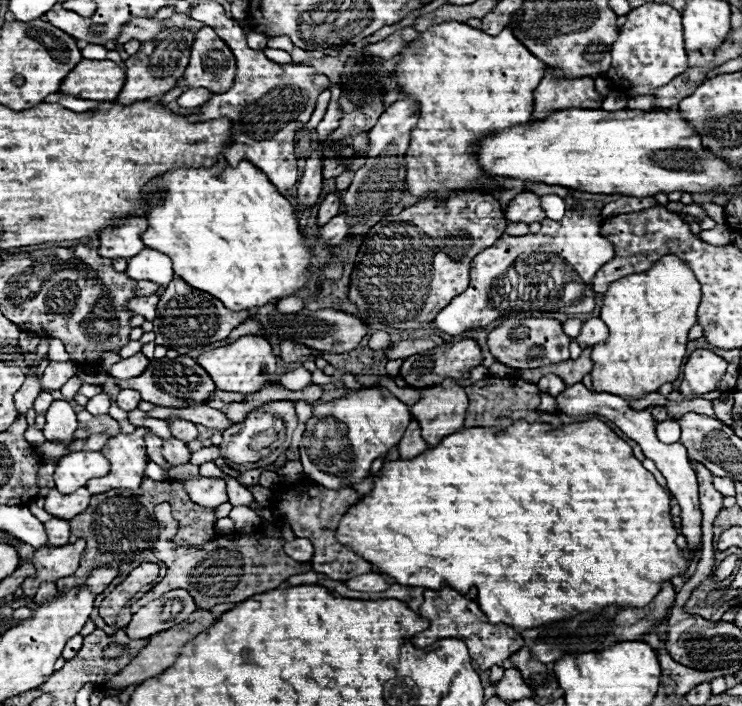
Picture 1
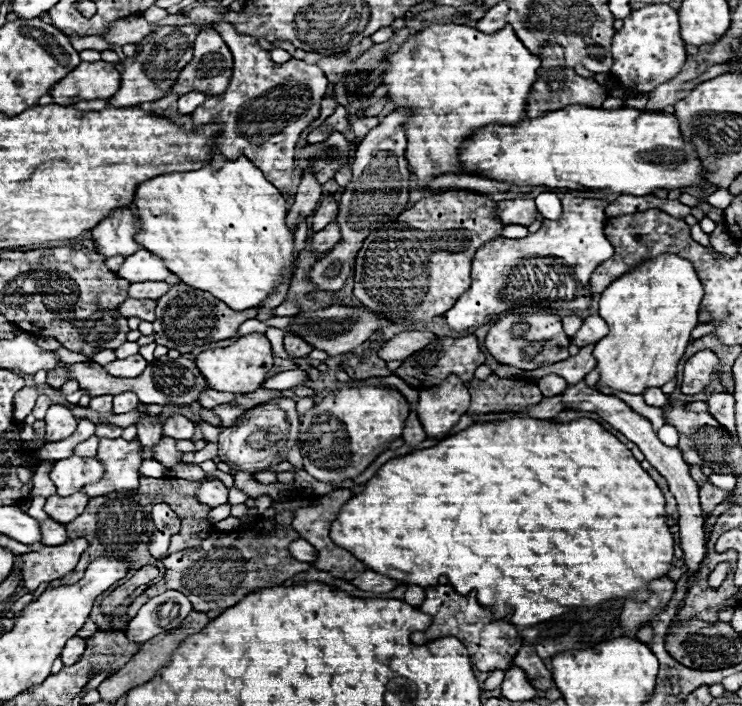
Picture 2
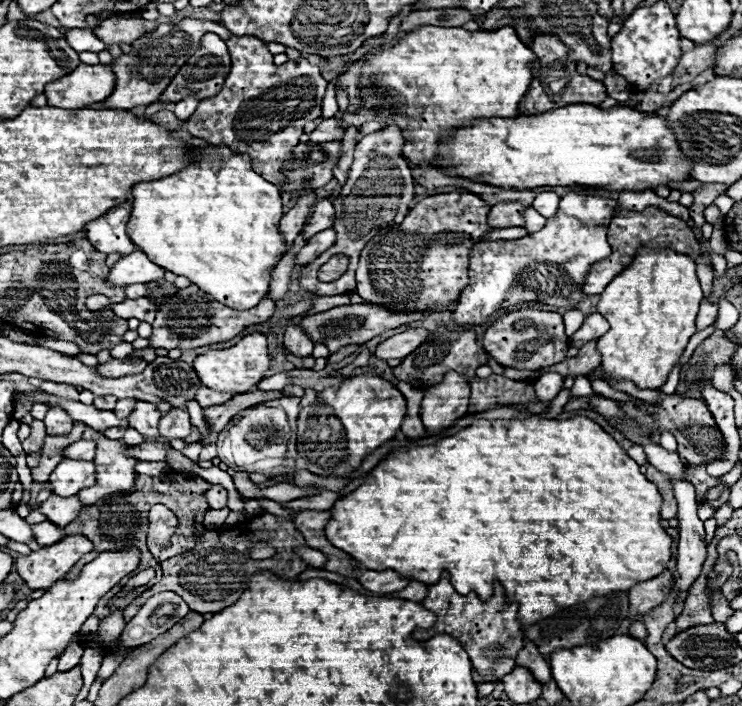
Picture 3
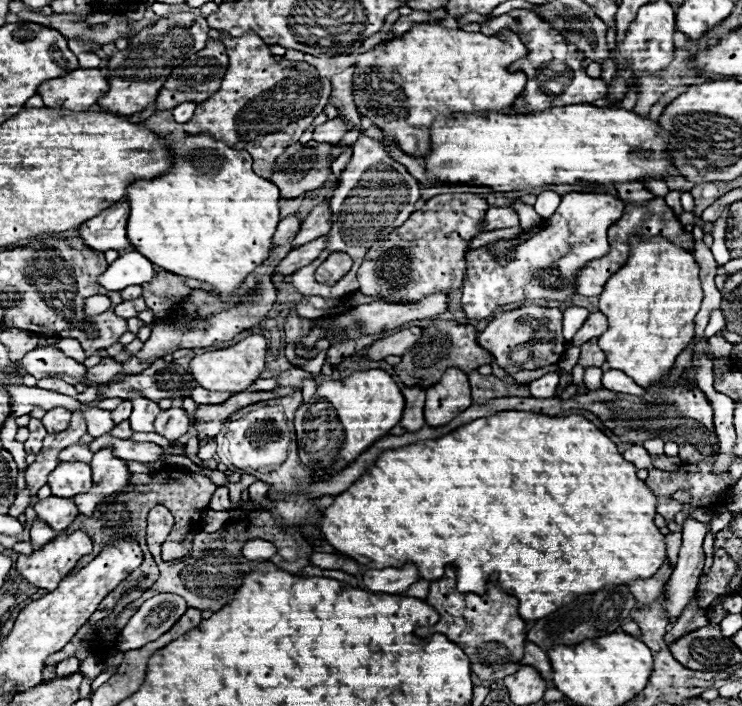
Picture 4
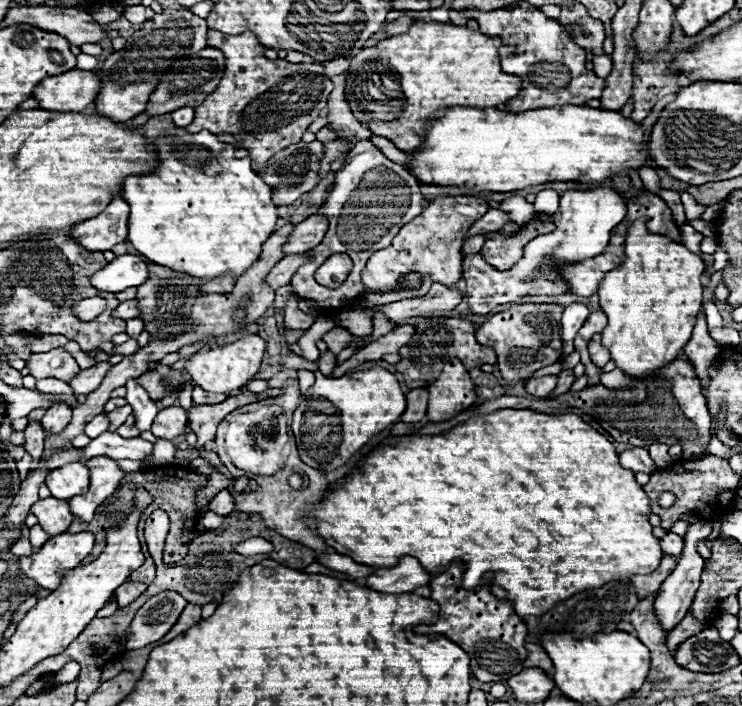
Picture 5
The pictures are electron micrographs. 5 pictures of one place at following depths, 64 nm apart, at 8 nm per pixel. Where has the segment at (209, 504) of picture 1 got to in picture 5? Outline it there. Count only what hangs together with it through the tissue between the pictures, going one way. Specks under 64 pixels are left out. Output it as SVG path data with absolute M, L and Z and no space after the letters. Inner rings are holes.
M224 488L220 490L212 500L210 500L210 510L216 512L216 514L222 514L222 516L228 516L232 510L234 510L234 498L232 494Z

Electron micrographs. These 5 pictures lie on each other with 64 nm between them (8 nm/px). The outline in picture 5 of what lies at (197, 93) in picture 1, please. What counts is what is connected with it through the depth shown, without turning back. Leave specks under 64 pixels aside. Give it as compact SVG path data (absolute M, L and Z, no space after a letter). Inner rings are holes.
M182 106L182 108L178 108L178 110L174 110L172 112L172 118L174 118L174 124L176 126L188 126L190 122L192 122L192 118L194 118L194 108L192 106Z

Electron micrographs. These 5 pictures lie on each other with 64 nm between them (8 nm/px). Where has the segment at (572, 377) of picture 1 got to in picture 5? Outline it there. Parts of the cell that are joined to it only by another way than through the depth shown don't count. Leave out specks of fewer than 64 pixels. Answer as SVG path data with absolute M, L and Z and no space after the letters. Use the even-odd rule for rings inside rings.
M596 334L590 342L588 342L588 354L590 354L590 360L596 364L596 366L604 366L606 362L610 362L610 352L600 344L600 334Z

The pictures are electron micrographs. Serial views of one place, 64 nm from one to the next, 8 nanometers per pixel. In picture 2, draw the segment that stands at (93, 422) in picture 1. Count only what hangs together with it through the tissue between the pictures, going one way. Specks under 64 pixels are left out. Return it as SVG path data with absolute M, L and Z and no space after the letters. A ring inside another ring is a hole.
M96 424L96 436L104 438L118 438L122 434L122 428L120 426L114 426L114 424Z

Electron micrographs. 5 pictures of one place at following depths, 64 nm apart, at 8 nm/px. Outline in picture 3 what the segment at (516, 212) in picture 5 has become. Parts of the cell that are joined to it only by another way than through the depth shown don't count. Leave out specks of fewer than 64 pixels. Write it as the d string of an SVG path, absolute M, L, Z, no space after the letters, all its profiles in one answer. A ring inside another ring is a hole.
M528 208L528 210L526 210L526 224L524 224L524 228L526 228L528 232L540 230L544 224L546 224L546 218L540 216L534 208Z

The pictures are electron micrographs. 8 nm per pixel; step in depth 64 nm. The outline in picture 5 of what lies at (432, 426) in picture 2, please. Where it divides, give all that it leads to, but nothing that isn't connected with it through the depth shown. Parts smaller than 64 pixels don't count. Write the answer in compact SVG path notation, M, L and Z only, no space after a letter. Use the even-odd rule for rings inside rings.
M450 360L440 378L428 386L428 420L446 422L476 402L474 382L460 360Z

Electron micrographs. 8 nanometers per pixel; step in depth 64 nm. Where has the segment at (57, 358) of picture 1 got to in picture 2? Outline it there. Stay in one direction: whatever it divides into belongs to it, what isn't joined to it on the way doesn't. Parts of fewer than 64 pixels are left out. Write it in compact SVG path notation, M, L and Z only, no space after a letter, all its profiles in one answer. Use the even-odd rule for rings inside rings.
M56 348L54 350L56 352L56 356L64 362L64 364L74 364L74 362L89 362L91 359L85 357L83 354L74 354L74 352L70 352L70 350L66 350L66 348Z

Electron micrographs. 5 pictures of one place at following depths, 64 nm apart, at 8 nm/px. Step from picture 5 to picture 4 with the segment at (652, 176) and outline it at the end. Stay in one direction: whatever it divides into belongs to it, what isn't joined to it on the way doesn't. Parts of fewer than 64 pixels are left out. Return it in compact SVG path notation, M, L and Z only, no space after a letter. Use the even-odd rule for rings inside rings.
M644 180L644 186L646 186L652 194L656 194L656 196L660 196L660 198L664 198L664 196L670 192L664 180Z

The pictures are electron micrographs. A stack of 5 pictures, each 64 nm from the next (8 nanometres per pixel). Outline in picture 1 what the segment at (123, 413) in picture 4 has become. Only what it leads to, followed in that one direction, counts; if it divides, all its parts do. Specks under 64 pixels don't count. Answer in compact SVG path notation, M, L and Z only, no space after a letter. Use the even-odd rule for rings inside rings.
M126 388L126 390L120 390L116 402L118 402L118 406L120 406L122 410L134 410L136 404L140 402L140 394L138 394L138 392L132 392L130 388Z

